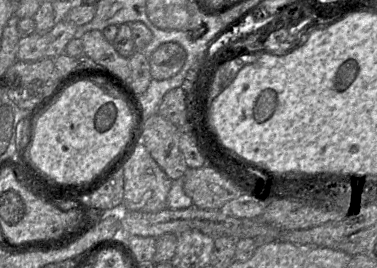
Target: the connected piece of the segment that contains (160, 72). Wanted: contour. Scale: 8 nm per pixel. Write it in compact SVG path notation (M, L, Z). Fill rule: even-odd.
M174 42L161 44L150 56L150 73L152 79L163 81L177 75L186 61L186 52Z

